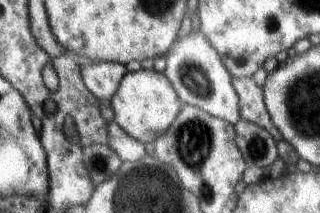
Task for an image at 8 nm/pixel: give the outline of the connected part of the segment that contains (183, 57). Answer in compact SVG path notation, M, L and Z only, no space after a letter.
M192 30L185 37L177 38L165 55L163 74L176 90L182 103L188 104L234 125L241 117L239 99L233 88L232 76L218 52L209 44L200 30Z

